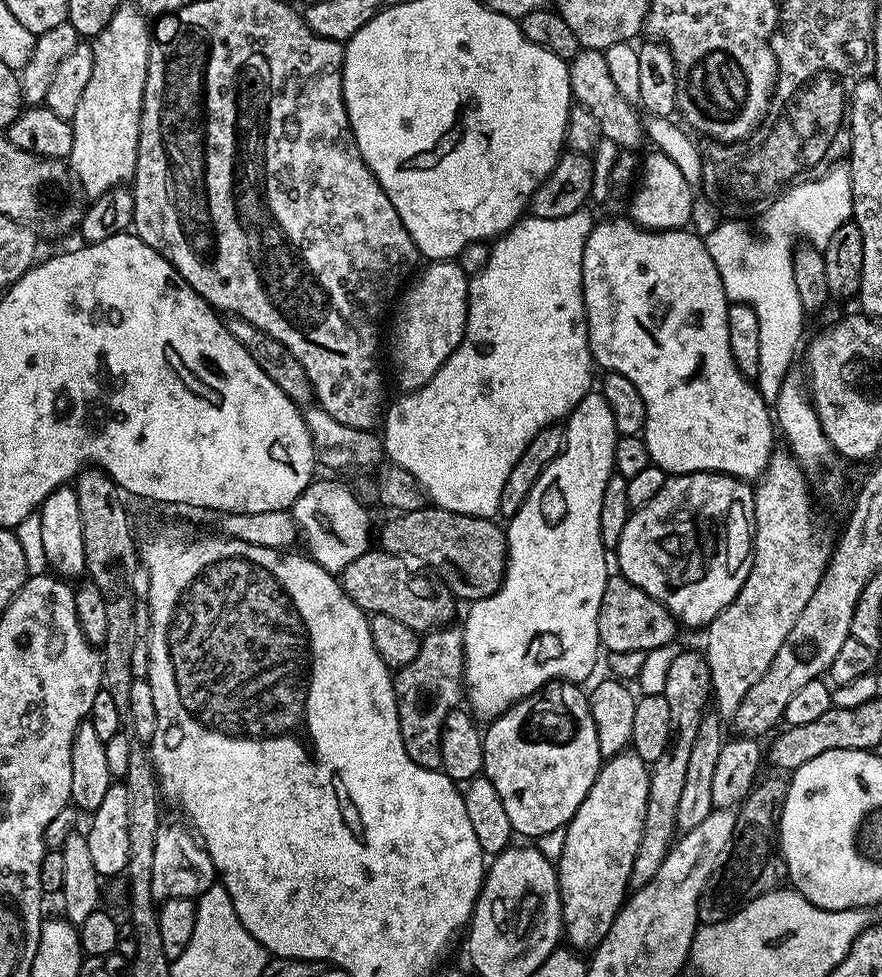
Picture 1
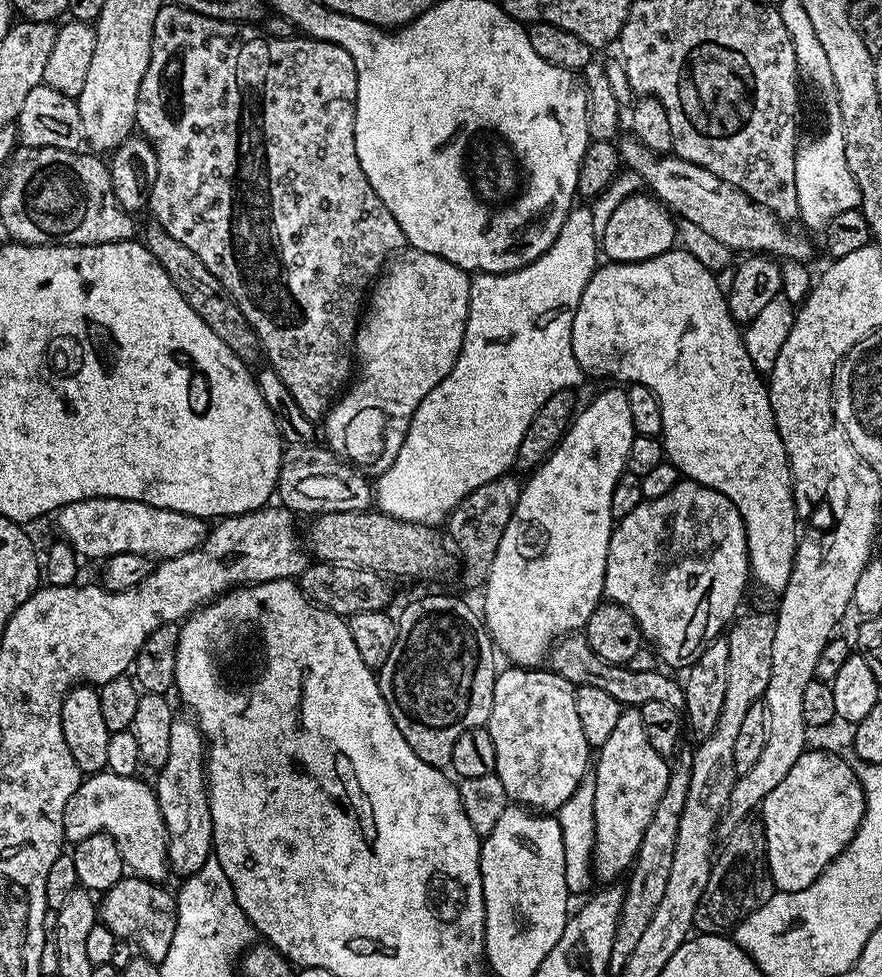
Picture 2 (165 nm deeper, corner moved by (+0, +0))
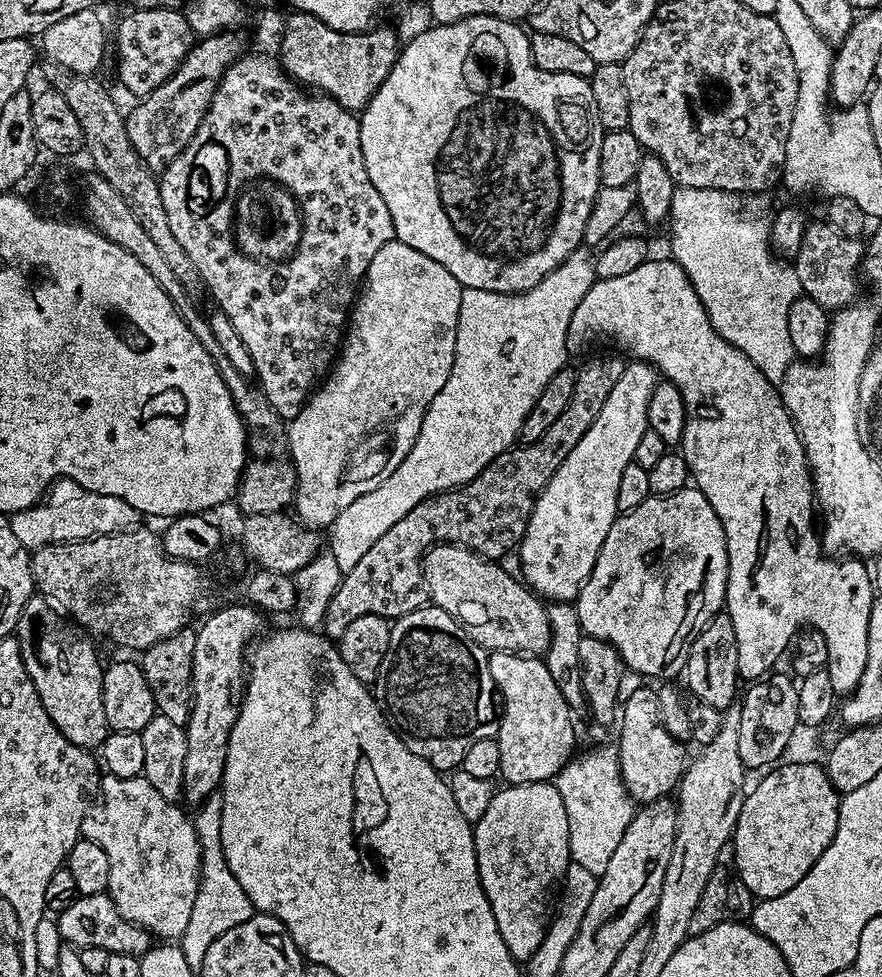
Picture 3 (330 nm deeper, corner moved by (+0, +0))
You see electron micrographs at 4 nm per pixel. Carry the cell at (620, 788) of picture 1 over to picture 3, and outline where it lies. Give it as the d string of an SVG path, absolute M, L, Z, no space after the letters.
M655 687L636 688L629 696L627 693L623 697L622 711L618 716L620 740L616 748L620 759L622 782L625 783L632 799L640 806L665 799L669 794L675 793L686 767L685 745L670 738L666 726L662 726L656 694Z

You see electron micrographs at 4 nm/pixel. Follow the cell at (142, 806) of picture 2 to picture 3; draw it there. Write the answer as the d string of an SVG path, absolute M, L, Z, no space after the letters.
M105 775L100 782L100 795L84 816L80 831L83 839L98 842L98 846L106 850L106 858L110 858L107 895L112 897L118 914L139 928L145 928L153 937L168 942L175 941L186 930L200 885L200 840L196 836L195 823L183 810L179 803L162 798L143 776L118 778Z

